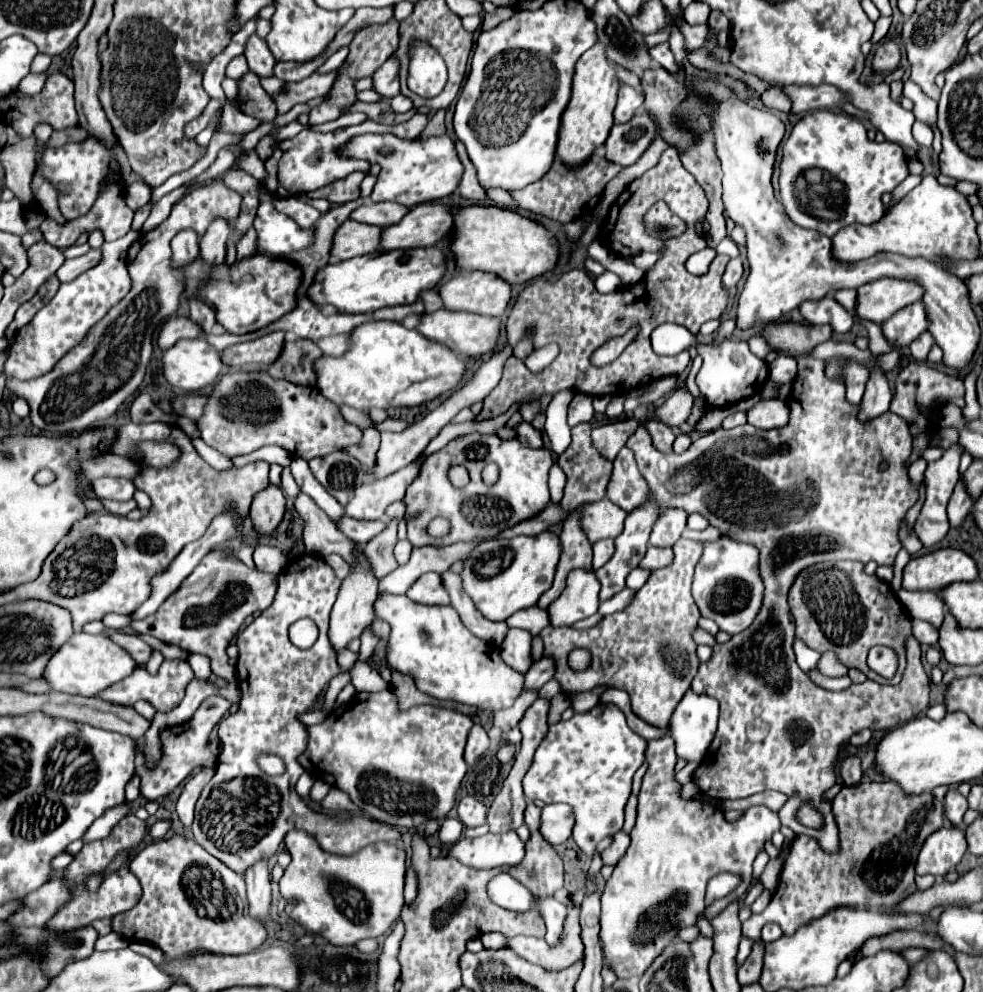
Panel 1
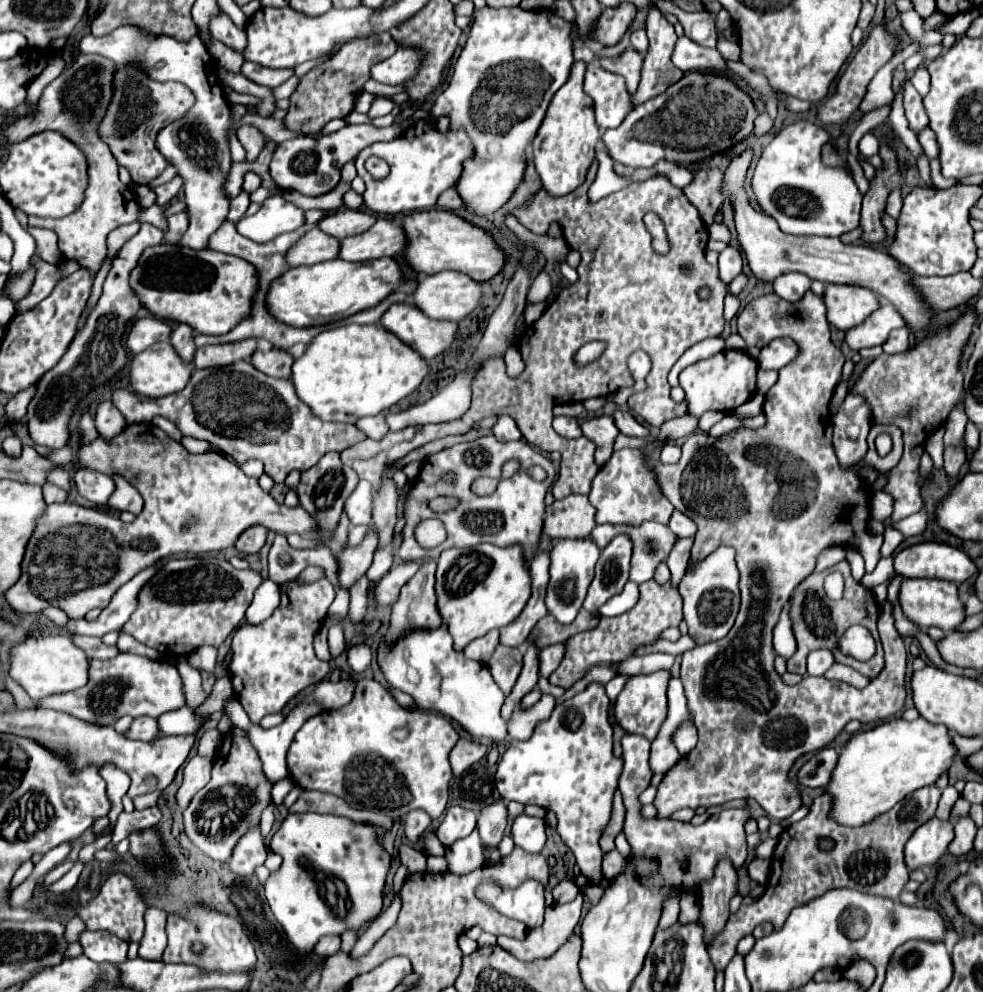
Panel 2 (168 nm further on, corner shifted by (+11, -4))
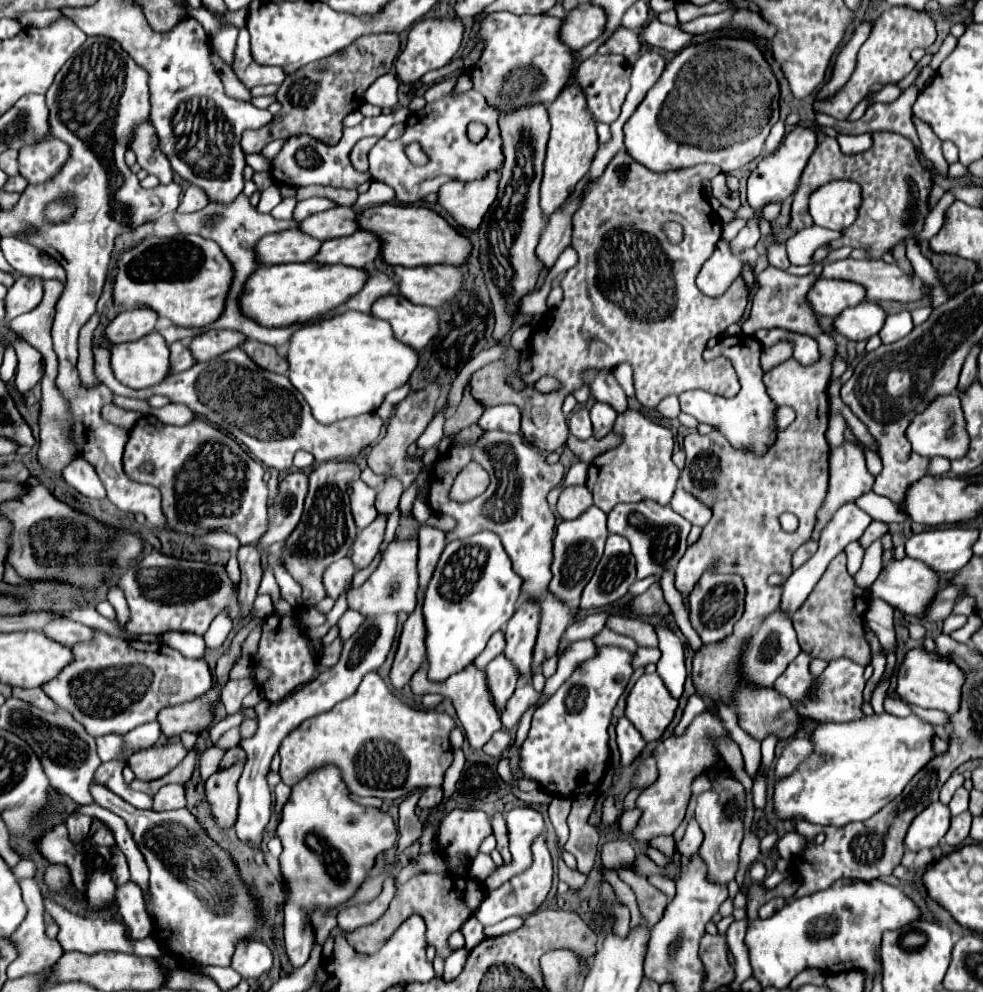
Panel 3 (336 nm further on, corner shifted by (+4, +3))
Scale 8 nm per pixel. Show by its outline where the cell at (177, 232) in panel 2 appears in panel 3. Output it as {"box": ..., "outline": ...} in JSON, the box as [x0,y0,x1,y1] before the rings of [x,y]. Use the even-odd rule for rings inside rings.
{"box":[177,186,209,214],"outline":[[[189,186],[187,192],[183,194],[183,200],[181,200],[177,212],[191,214],[191,212],[197,212],[197,210],[205,208],[205,204],[209,204],[205,192],[201,192],[201,188],[197,188],[197,186]]]}

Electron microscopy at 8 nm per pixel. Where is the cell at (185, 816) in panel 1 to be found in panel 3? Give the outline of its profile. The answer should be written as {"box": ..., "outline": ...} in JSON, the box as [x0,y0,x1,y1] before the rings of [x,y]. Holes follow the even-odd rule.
{"box":[199,746,225,782],"outline":[[[211,746],[207,748],[205,752],[199,754],[199,774],[201,774],[201,780],[205,782],[211,774],[215,774],[219,770],[219,764],[225,756],[225,750],[223,748],[217,748],[217,746]]]}

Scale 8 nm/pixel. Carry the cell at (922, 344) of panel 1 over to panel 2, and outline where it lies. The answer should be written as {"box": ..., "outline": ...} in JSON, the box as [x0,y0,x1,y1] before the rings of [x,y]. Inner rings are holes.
{"box":[882,327,910,353],"outline":[[[900,327],[900,329],[892,331],[890,337],[886,339],[886,343],[882,345],[884,353],[902,353],[902,351],[906,351],[906,347],[910,347],[908,345],[908,335],[910,335],[908,327]]]}

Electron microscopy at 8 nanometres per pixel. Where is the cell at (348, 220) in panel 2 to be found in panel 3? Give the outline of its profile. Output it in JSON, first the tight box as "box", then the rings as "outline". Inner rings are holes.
{"box":[299,206,359,240],"outline":[[[337,206],[321,214],[313,214],[299,224],[303,232],[319,240],[331,240],[341,236],[351,236],[359,230],[359,214],[353,208]]]}

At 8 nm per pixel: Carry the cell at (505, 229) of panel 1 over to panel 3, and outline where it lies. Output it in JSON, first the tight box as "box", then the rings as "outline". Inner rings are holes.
{"box":[359,204,473,266],"outline":[[[381,204],[359,214],[363,230],[375,232],[383,240],[383,260],[391,266],[429,266],[429,264],[465,264],[473,244],[455,226],[437,212],[423,206]]]}

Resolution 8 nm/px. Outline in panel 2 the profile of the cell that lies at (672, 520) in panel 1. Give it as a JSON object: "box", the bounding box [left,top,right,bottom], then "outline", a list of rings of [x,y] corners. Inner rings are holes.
{"box":[588,449,674,523],"outline":[[[644,449],[616,451],[592,479],[588,499],[596,507],[596,523],[668,523],[674,511],[674,505],[666,499],[666,495],[660,489],[658,477],[654,473],[654,467],[648,463]]]}

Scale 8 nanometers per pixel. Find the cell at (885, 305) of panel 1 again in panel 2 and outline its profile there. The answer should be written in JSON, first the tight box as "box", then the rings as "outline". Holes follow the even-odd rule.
{"box":[822,285,880,331],"outline":[[[828,285],[822,301],[826,305],[828,323],[842,331],[862,323],[866,315],[880,307],[880,299],[874,291],[856,285]]]}

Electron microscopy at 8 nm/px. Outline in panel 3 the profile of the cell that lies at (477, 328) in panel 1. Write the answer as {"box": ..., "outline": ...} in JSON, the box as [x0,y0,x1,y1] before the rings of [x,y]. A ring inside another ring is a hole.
{"box":[373,292,437,350],"outline":[[[401,292],[379,298],[373,304],[373,316],[387,320],[393,328],[393,334],[415,350],[425,348],[437,336],[437,310],[429,306],[417,306],[405,300]]]}

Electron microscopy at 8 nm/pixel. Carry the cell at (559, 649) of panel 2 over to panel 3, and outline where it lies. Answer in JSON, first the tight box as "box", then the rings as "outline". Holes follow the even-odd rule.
{"box":[557,612,607,656],"outline":[[[599,612],[599,614],[589,614],[587,618],[583,620],[577,620],[577,622],[571,622],[561,638],[561,644],[559,644],[559,652],[557,656],[561,656],[569,644],[577,642],[577,640],[593,640],[605,626],[605,620],[607,620],[607,614]]]}

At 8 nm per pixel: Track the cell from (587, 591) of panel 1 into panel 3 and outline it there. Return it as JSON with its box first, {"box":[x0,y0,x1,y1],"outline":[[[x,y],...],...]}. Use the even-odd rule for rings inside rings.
{"box":[549,506,607,604],"outline":[[[591,506],[579,518],[563,520],[557,526],[557,534],[555,534],[555,542],[553,542],[553,564],[551,564],[553,580],[549,582],[549,592],[557,600],[571,604],[581,598],[585,584],[591,580],[591,576],[603,556],[605,540],[607,540],[607,514],[595,506]]]}

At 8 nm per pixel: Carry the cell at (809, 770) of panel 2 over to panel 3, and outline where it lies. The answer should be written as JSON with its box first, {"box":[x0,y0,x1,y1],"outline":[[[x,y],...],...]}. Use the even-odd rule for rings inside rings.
{"box":[775,738,815,778],"outline":[[[791,738],[785,744],[783,754],[775,760],[775,774],[777,778],[791,776],[811,754],[815,752],[815,746],[809,738]]]}

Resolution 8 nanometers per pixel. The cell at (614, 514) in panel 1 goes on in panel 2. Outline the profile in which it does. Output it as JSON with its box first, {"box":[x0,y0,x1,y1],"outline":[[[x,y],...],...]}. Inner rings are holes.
{"box":[544,495,596,539],"outline":[[[570,495],[562,501],[554,501],[546,507],[544,535],[554,539],[588,537],[596,525],[594,513],[596,509],[586,495]]]}

